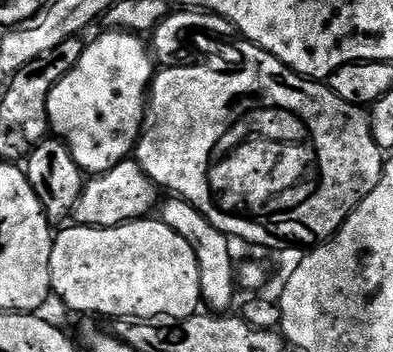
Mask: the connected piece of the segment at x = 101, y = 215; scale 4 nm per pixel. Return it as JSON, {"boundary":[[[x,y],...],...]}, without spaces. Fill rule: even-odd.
{"boundary":[[[135,159],[120,161],[106,173],[98,173],[86,184],[79,195],[79,203],[73,208],[72,220],[79,225],[90,225],[96,229],[110,229],[126,225],[128,221],[139,221],[150,216],[158,208],[159,187],[143,171]]]}

